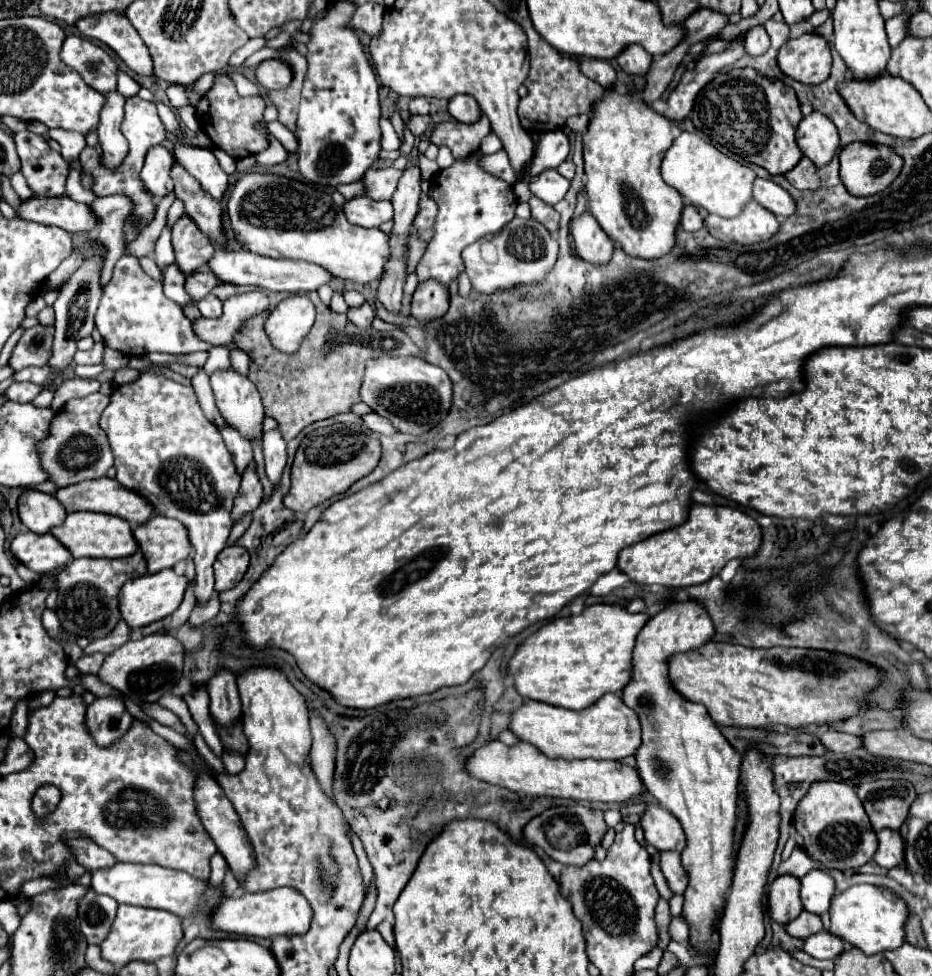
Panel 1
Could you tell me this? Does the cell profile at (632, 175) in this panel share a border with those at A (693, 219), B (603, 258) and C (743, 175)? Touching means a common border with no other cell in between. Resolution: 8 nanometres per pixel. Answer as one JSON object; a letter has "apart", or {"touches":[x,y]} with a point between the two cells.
{"A":{"touches":[681,214]},"B":{"touches":[601,228]},"C":{"touches":[662,175]}}

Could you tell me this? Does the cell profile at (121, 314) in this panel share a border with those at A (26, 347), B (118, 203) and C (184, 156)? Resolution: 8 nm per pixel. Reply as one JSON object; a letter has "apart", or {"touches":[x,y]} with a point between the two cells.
{"A":"apart","B":{"touches":[112,272]},"C":"apart"}

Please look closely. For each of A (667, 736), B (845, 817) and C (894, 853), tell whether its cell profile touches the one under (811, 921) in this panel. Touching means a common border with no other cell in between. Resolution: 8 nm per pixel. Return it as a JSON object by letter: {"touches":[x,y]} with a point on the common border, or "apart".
{"A":"apart","B":"apart","C":"apart"}

